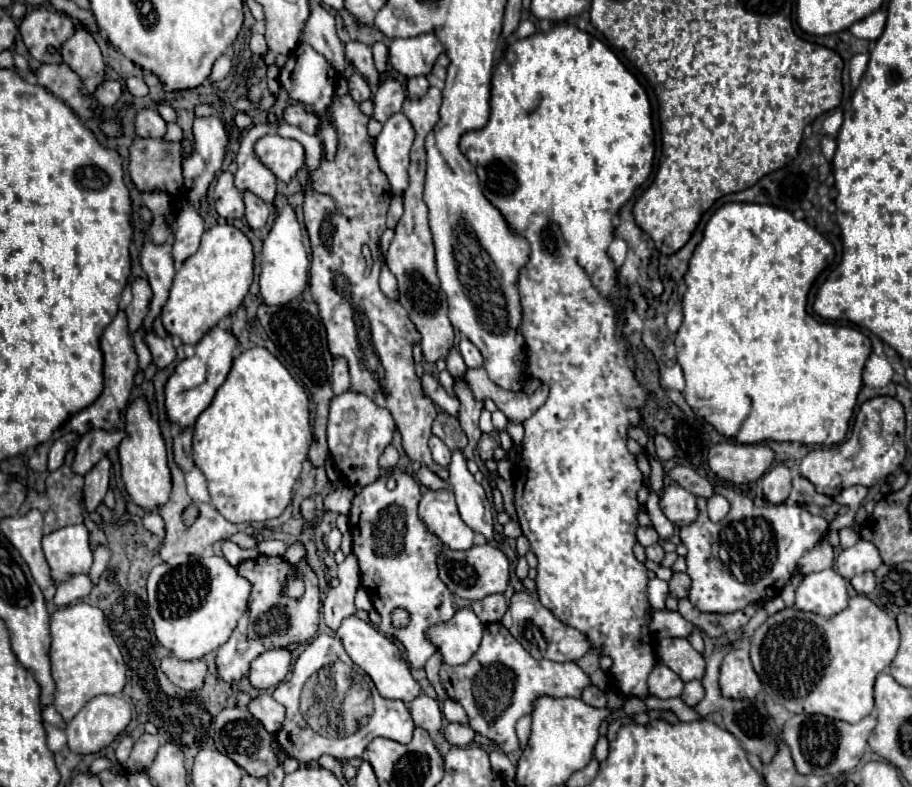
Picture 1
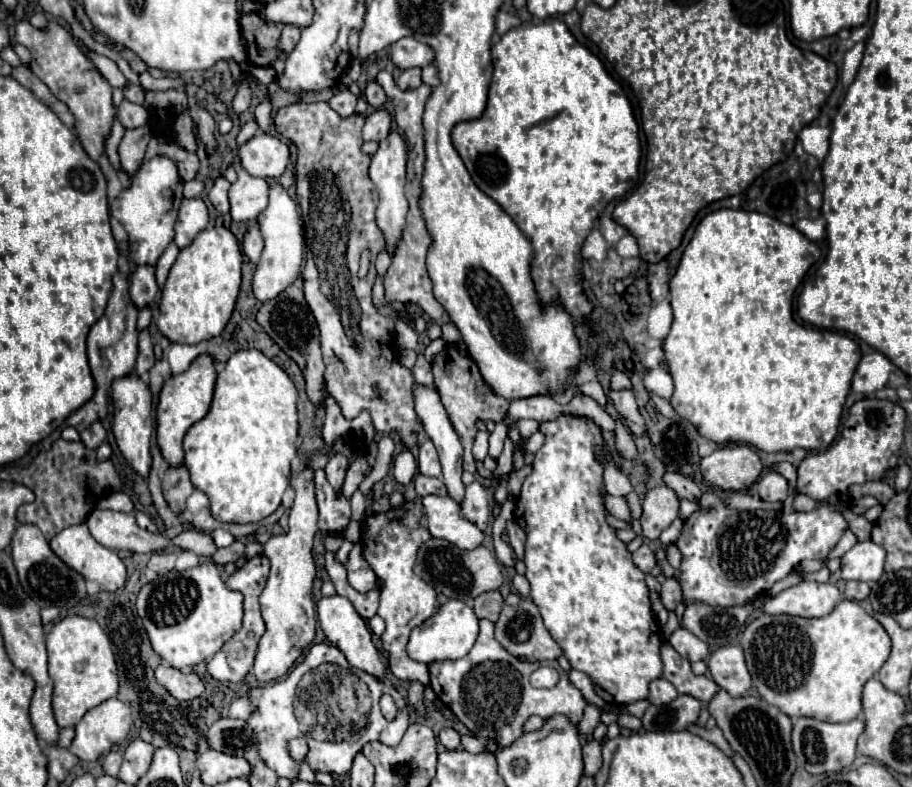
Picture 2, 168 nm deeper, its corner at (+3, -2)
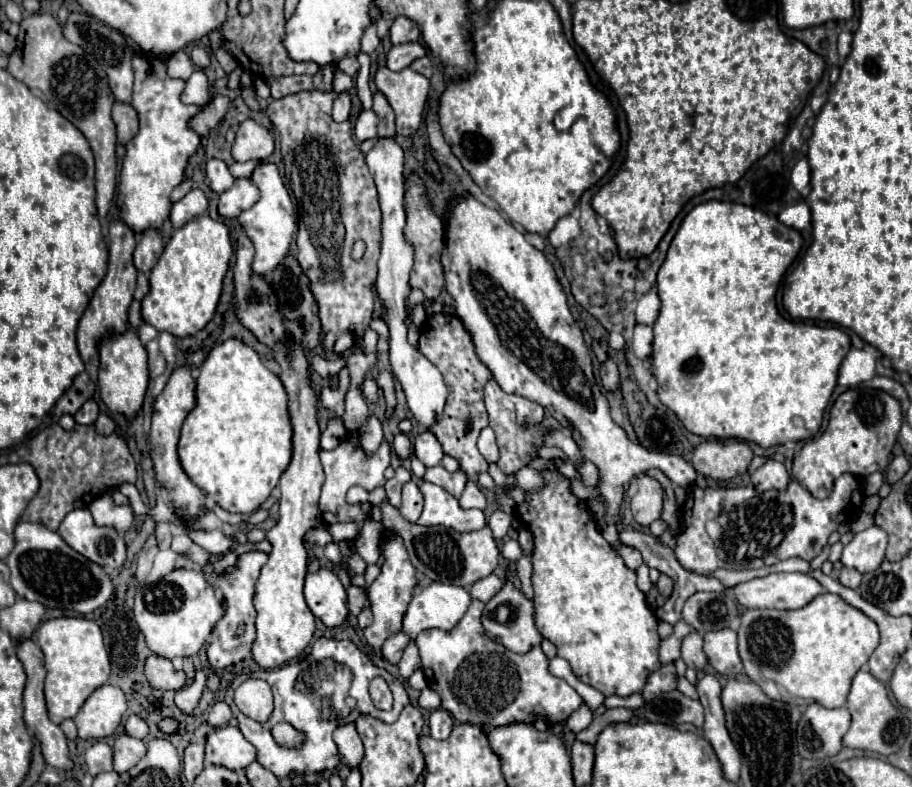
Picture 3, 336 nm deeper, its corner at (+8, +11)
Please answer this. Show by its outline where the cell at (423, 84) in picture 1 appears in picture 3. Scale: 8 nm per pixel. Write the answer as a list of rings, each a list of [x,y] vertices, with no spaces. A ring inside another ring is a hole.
[[[400,43],[400,45],[394,45],[390,51],[388,51],[388,69],[390,71],[402,71],[406,69],[414,59],[418,57],[424,57],[426,55],[426,49],[420,45],[420,43]]]

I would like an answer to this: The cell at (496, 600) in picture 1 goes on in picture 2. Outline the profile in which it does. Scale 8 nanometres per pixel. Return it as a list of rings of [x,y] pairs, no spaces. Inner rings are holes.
[[[485,592],[485,594],[481,594],[481,596],[475,598],[473,610],[475,610],[477,618],[487,618],[487,620],[495,622],[499,618],[499,612],[501,612],[503,604],[505,602],[503,602],[503,598],[501,598],[499,592]]]

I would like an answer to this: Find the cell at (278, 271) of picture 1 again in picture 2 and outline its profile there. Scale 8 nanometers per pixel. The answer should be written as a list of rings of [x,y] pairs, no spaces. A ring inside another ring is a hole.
[[[273,184],[269,188],[269,206],[265,208],[265,212],[259,214],[257,222],[261,234],[265,236],[265,248],[253,276],[253,294],[259,302],[269,302],[277,298],[285,288],[289,288],[299,276],[305,250],[303,220],[297,212],[297,204],[291,200],[287,190],[281,184]]]

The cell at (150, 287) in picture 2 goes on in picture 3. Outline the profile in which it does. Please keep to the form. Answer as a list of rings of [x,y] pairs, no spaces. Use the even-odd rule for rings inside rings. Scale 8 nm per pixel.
[[[146,229],[140,243],[136,245],[136,251],[134,251],[136,269],[148,273],[152,269],[152,265],[156,265],[162,249],[164,249],[162,231],[160,229]]]

